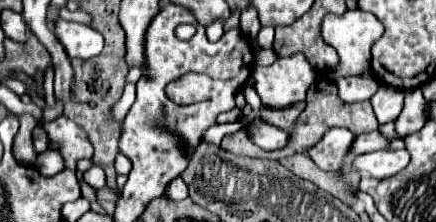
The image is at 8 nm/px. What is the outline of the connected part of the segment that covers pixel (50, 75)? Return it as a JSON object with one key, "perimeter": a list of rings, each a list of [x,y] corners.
{"perimeter":[[[49,67],[45,73],[43,92],[45,97],[45,102],[47,106],[53,107],[55,105],[55,95],[54,95],[54,69]]]}

